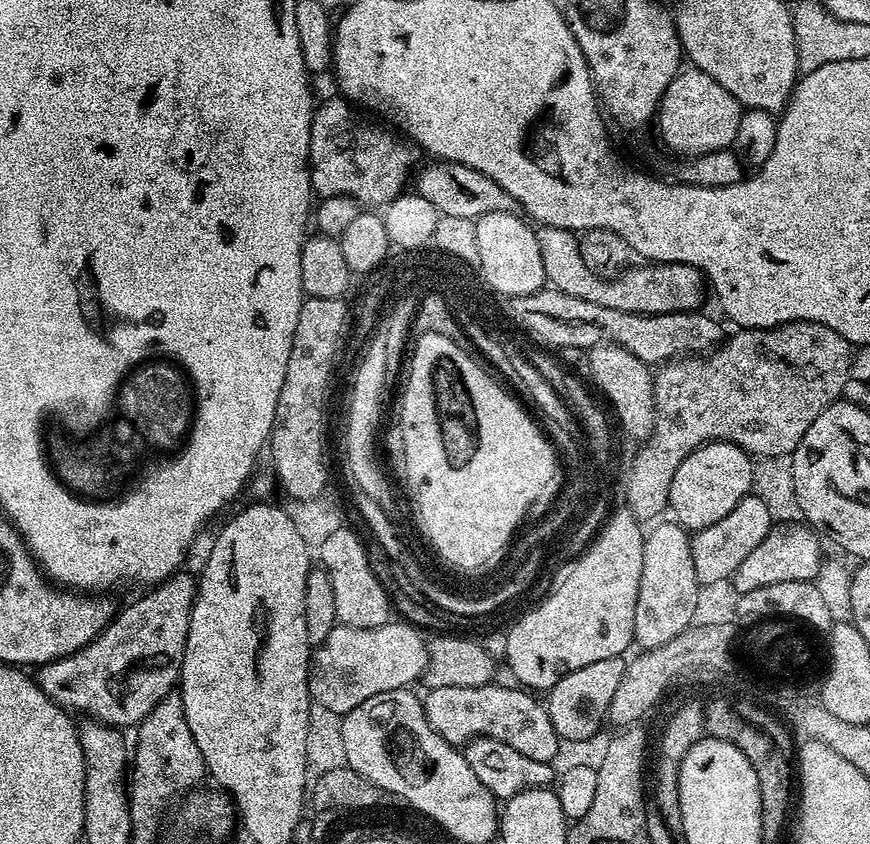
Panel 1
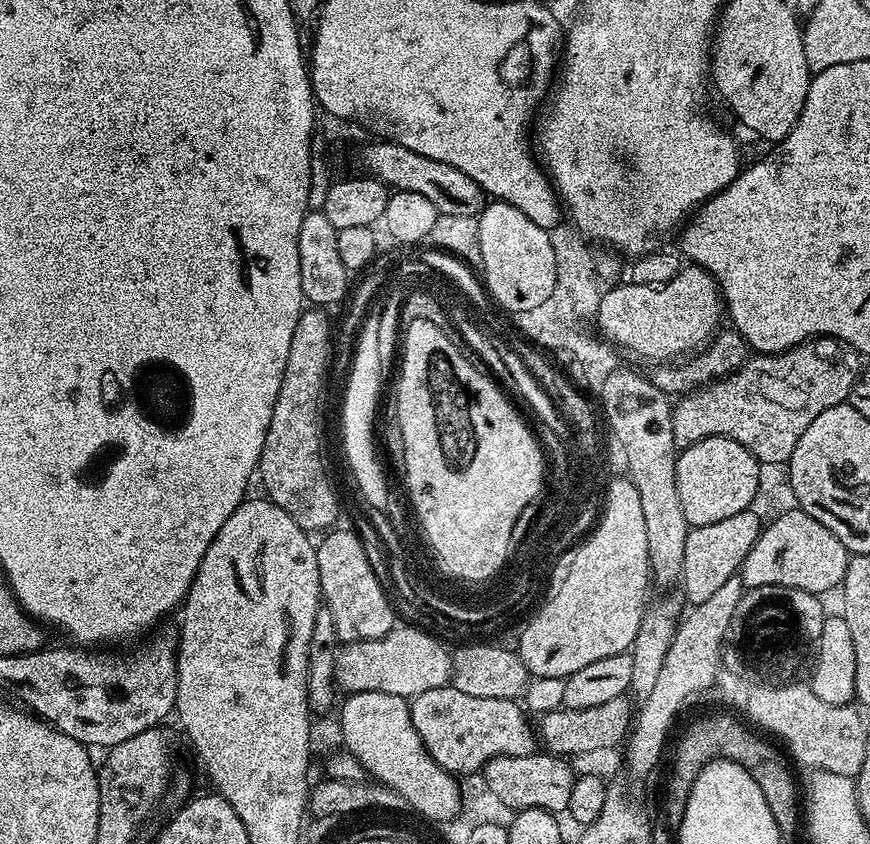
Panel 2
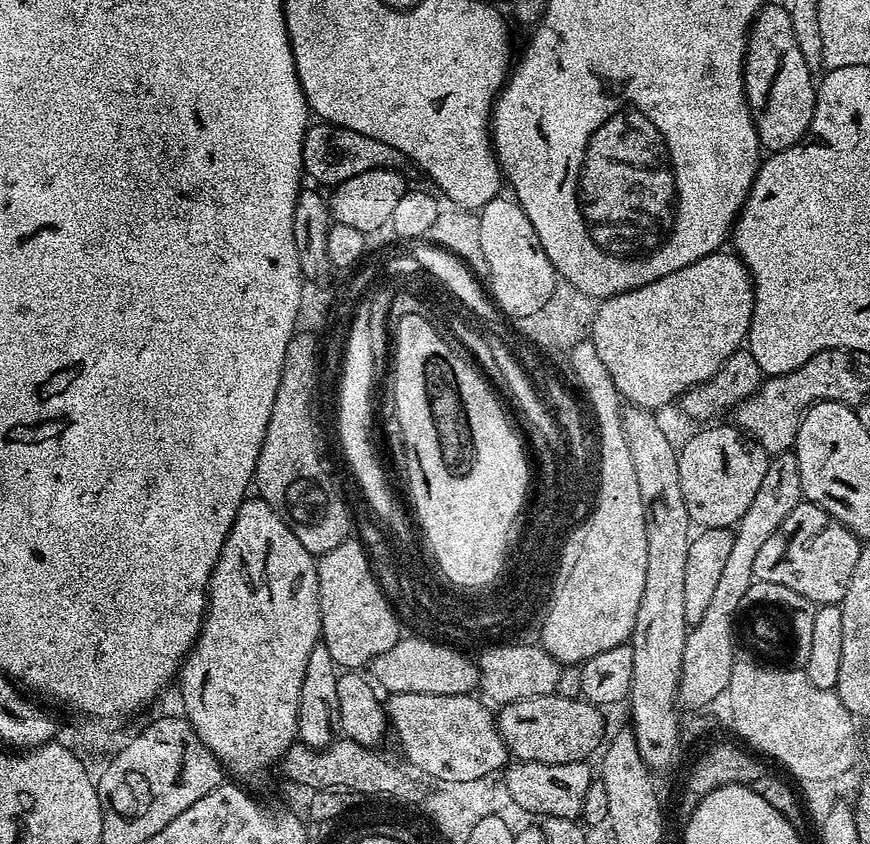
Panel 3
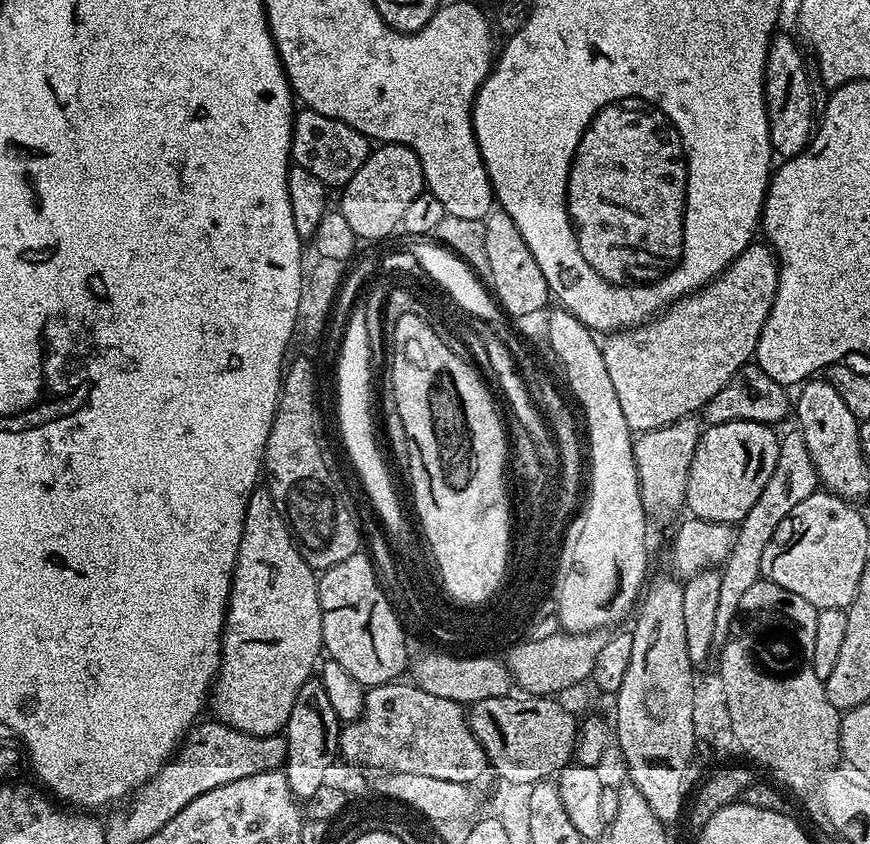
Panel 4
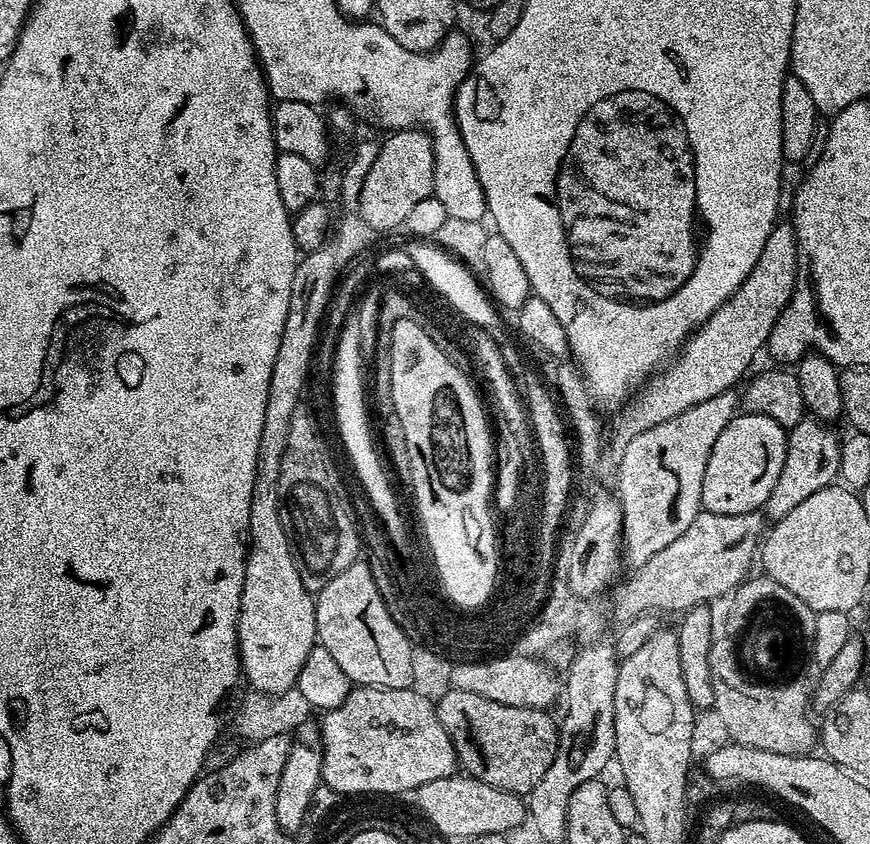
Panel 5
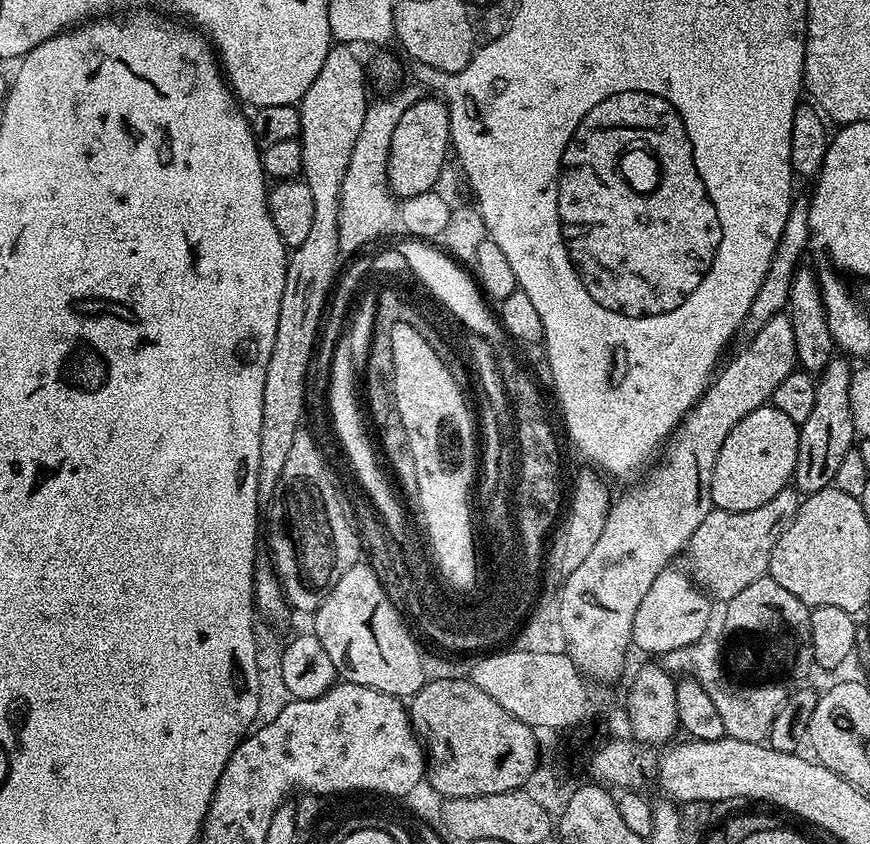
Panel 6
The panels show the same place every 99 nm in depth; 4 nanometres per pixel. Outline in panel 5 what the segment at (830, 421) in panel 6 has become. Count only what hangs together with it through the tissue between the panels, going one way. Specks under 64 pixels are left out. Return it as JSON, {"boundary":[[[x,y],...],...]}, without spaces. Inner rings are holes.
{"boundary":[[[805,418],[798,426],[787,429],[786,462],[782,462],[782,474],[778,474],[778,482],[774,482],[774,490],[770,490],[770,498],[762,509],[769,521],[786,518],[794,506],[806,502],[810,494],[818,494],[818,490],[829,487],[839,477],[841,437],[828,428],[831,427],[825,421]]]}

